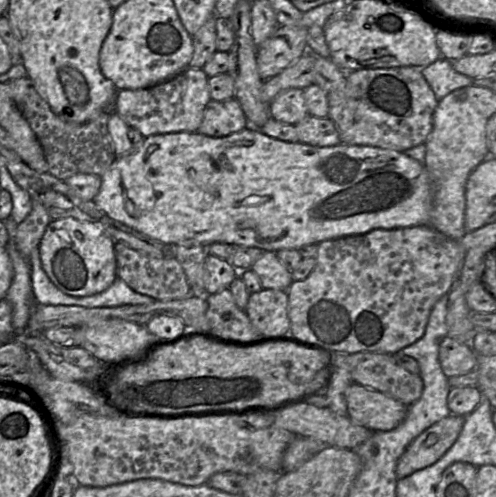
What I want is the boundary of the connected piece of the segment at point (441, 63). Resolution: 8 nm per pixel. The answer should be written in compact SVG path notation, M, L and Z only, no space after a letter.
M444 57L423 68L422 74L438 101L457 89L473 85L474 81L457 72L453 62Z

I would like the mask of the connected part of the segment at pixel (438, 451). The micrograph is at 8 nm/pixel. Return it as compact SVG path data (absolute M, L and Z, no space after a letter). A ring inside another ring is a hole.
M451 413L418 435L397 462L397 479L437 462L456 441L463 428L464 418Z

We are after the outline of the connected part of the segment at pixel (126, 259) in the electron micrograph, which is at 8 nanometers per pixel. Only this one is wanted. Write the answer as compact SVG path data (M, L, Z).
M115 241L114 250L117 278L123 280L137 293L161 301L180 300L191 294L184 270L175 257L156 258L149 256L120 241Z

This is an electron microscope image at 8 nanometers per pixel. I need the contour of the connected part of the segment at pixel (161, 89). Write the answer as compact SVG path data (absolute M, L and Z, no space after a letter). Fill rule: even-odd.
M189 66L158 84L142 89L119 90L115 96L115 112L144 137L174 132L196 132L210 100L208 76L202 68Z

